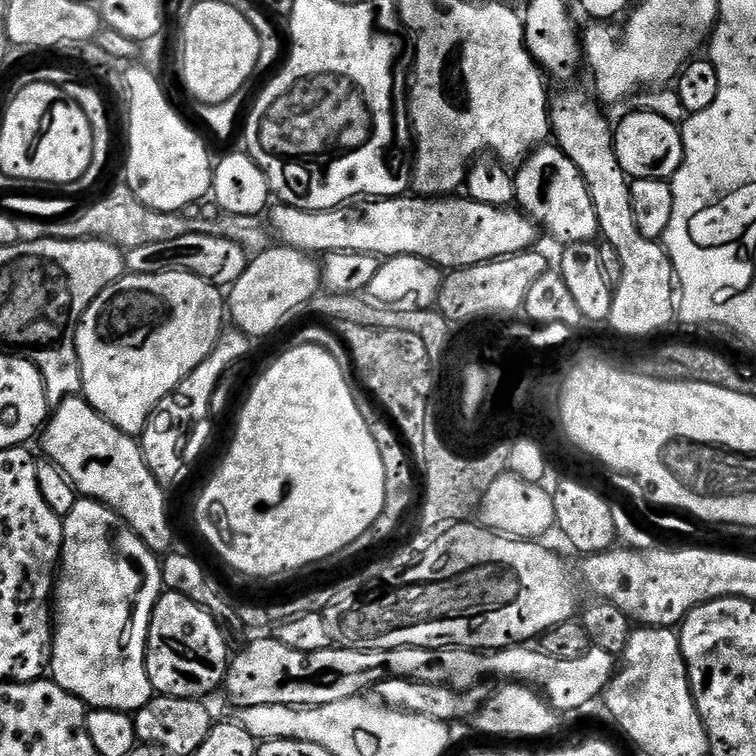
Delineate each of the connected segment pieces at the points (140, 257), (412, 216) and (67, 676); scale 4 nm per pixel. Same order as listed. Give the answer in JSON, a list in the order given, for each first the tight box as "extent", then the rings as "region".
[{"extent":[126,230,250,286],"region":[[[191,230],[179,234],[168,242],[153,242],[150,245],[127,249],[126,268],[131,275],[158,274],[159,272],[189,272],[217,286],[230,286],[242,278],[250,256],[238,242],[212,237],[210,233]]]},{"extent":[270,194,538,270],"region":[[[416,194],[390,196],[387,198],[368,198],[363,202],[349,202],[343,208],[330,210],[298,210],[288,204],[277,203],[271,209],[270,228],[278,237],[281,245],[297,248],[299,252],[309,254],[327,254],[329,252],[361,252],[374,254],[381,258],[389,256],[417,256],[429,260],[441,270],[469,268],[475,264],[484,264],[488,260],[497,260],[499,256],[513,256],[529,251],[536,240],[538,225],[530,216],[515,207],[495,208],[471,198],[421,198]]]},{"extent":[50,498,164,714],"region":[[[87,498],[77,499],[74,510],[70,510],[64,521],[64,551],[58,565],[58,579],[54,585],[54,631],[52,634],[52,659],[50,661],[50,676],[62,690],[74,694],[89,709],[105,708],[106,710],[118,710],[135,714],[146,702],[151,700],[154,689],[148,677],[146,658],[148,657],[148,627],[154,606],[158,602],[160,593],[164,588],[164,579],[160,573],[161,561],[157,553],[150,551],[140,537],[129,528],[127,522],[122,519],[113,508],[107,508],[99,504],[97,500]]]}]

